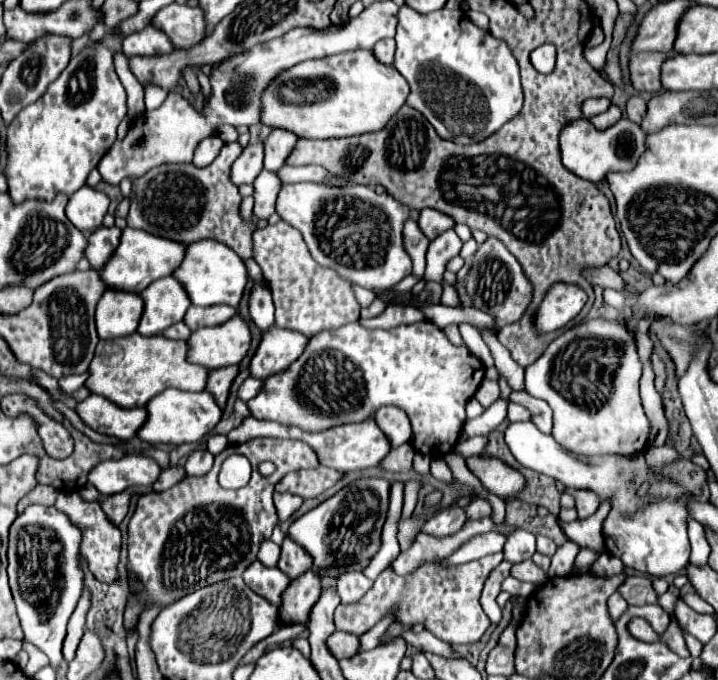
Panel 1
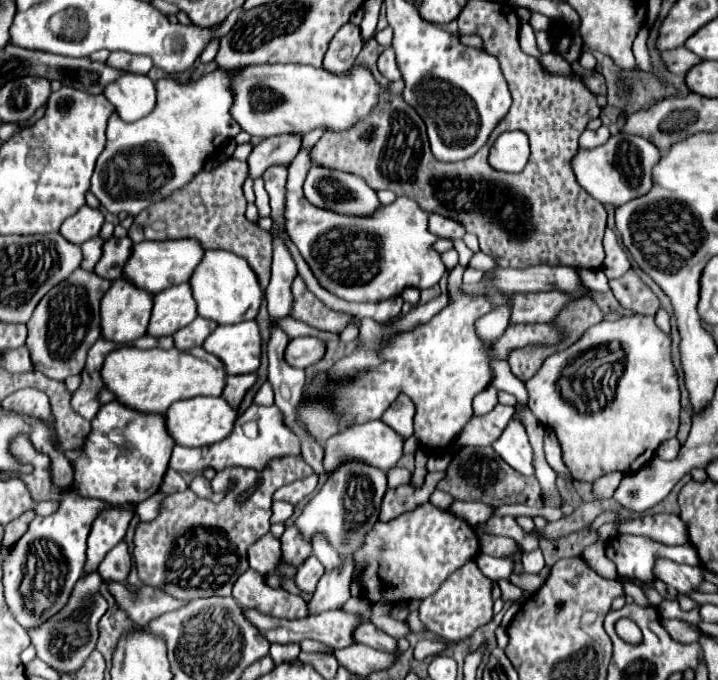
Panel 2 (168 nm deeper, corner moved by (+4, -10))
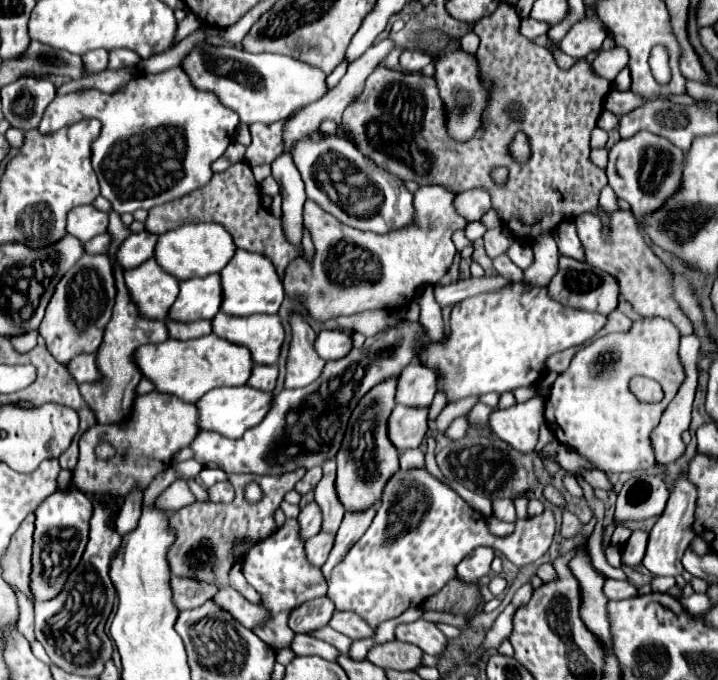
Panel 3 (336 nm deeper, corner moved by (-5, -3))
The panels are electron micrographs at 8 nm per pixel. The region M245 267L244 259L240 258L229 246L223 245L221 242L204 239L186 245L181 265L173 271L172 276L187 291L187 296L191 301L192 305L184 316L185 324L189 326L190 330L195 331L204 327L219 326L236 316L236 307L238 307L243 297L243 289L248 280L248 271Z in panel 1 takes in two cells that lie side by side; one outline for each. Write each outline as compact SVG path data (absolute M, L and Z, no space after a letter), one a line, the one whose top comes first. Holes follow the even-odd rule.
M211 239L199 240L186 245L181 265L173 271L173 278L187 291L193 306L207 307L228 304L238 307L247 283L248 271L244 259L227 245Z
M228 304L197 307L191 305L184 316L184 321L190 330L195 331L204 327L219 326L236 316L237 310Z

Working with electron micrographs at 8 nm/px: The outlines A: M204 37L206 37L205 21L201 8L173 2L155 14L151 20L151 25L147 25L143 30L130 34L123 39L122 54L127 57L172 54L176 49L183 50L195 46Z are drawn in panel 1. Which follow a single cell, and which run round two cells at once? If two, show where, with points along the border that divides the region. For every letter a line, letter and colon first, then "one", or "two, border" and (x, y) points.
A: two, border (151, 25), (156, 25), (176, 48)

